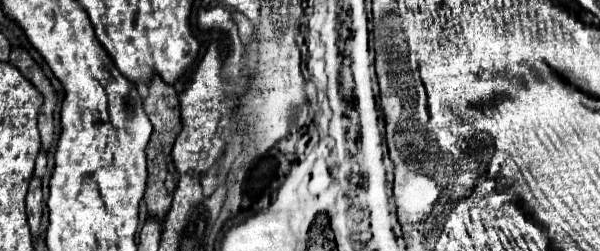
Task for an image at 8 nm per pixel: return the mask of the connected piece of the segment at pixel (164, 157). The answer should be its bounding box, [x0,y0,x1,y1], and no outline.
[144,77,180,223]

